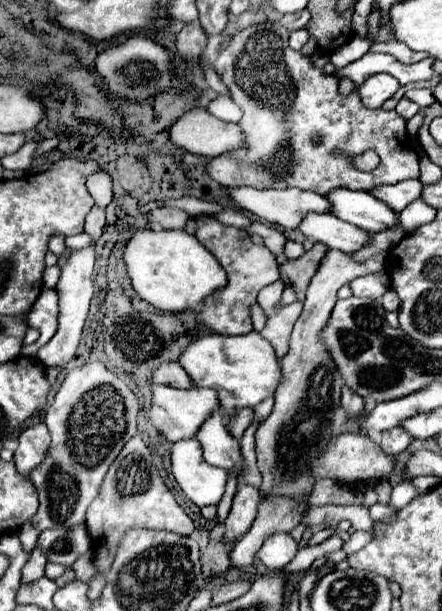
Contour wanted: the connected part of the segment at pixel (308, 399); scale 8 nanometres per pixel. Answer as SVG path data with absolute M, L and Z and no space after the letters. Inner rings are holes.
M327 251L315 277L309 283L307 299L301 317L295 323L291 333L291 349L281 359L283 381L275 391L275 407L273 413L259 425L255 439L257 439L257 467L261 471L261 487L259 495L267 493L271 485L283 485L283 481L291 481L295 473L303 473L319 453L331 441L331 419L335 409L339 409L341 387L343 379L339 377L335 363L327 355L325 347L319 341L319 331L325 327L331 309L337 303L337 291L341 285L353 281L359 275L383 271L386 268L387 254L375 253L367 261L357 261L353 253L343 251ZM329 433L329 441L327 441ZM301 459L301 465L299 465Z

